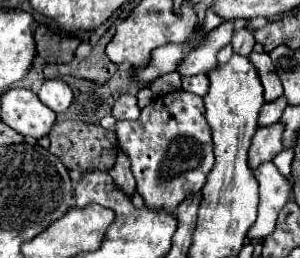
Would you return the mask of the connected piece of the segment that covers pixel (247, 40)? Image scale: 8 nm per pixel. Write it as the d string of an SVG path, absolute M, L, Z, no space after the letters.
M237 28L233 32L233 52L235 54L241 54L241 56L249 56L253 52L253 46L255 46L255 38L253 34L247 30L247 28Z

